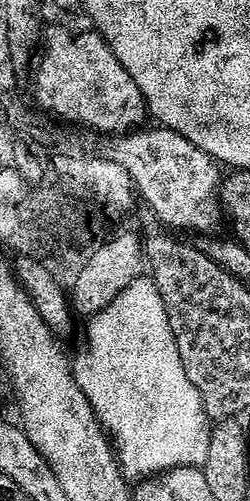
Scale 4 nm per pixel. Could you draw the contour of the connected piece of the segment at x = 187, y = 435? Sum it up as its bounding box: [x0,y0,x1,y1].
[71,276,212,479]

